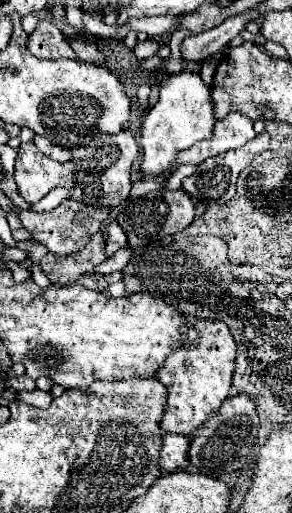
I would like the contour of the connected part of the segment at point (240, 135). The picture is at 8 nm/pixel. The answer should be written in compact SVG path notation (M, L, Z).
M233 113L233 115L225 117L223 121L215 123L215 131L209 141L195 143L191 149L181 151L181 155L177 155L177 165L185 165L185 163L199 165L207 157L215 157L225 151L239 149L253 137L255 137L253 123L249 119L245 119L245 115Z

